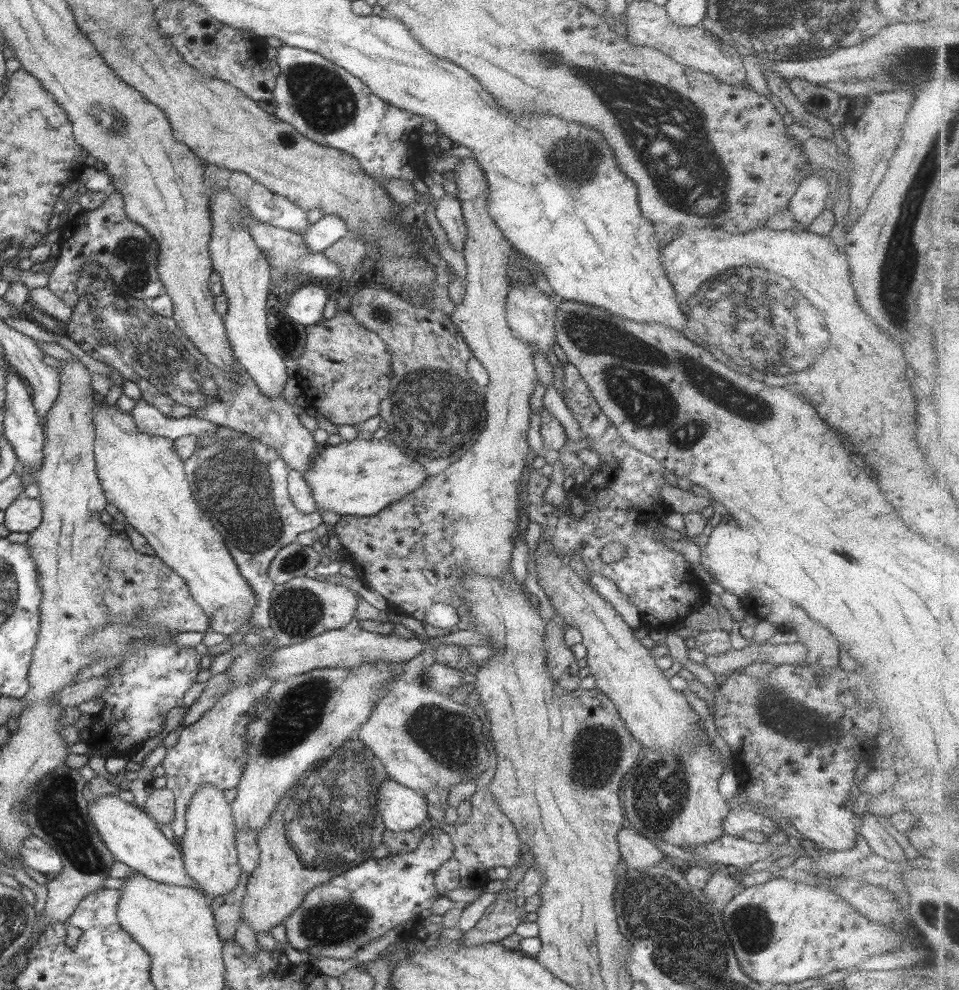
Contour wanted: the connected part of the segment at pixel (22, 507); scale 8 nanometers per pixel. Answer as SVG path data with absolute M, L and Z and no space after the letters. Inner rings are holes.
M21 496L5 511L4 526L10 532L32 532L43 522L43 503L39 498Z

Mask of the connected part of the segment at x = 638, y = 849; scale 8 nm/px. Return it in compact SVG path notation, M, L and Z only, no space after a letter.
M622 827L617 832L619 851L621 858L630 870L645 870L658 865L664 858L665 853L656 846L656 843L644 838L636 830Z

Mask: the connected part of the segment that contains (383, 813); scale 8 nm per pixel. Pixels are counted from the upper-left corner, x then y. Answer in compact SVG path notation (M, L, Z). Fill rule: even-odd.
M386 779L378 787L376 810L382 824L392 832L418 829L428 821L428 804L424 795Z

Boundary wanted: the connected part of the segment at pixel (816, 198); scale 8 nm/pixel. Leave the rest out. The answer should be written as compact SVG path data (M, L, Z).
M807 175L790 199L789 210L803 224L804 230L825 208L831 192L830 183L822 175Z

